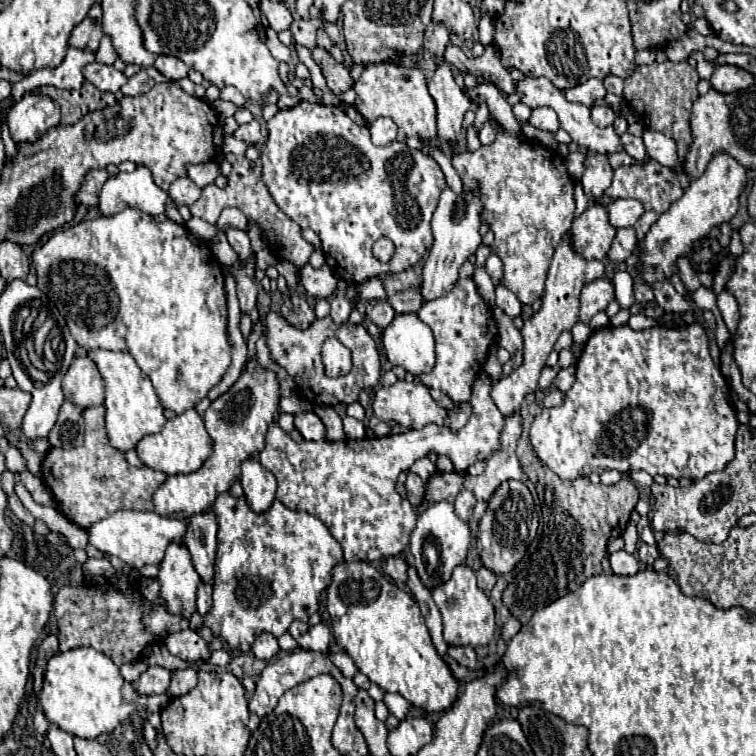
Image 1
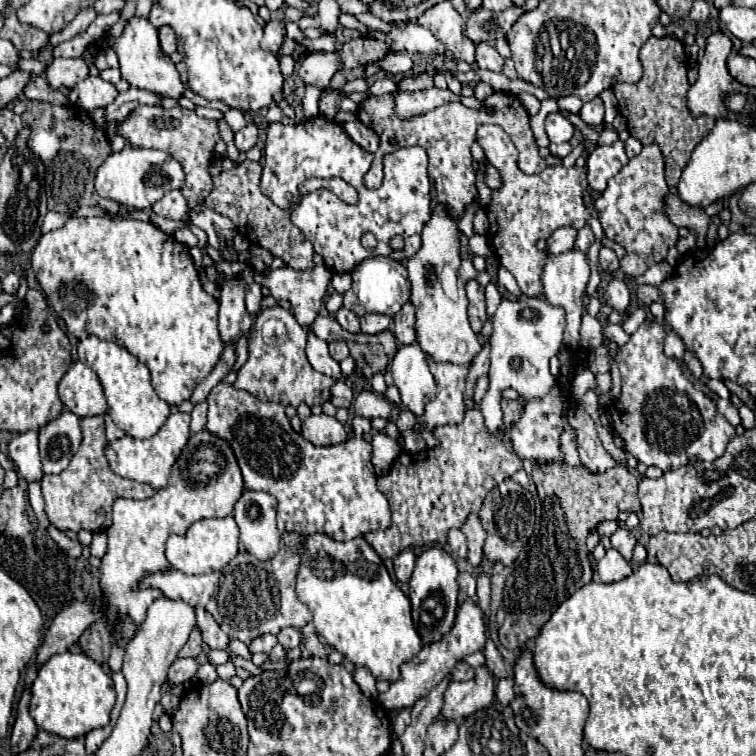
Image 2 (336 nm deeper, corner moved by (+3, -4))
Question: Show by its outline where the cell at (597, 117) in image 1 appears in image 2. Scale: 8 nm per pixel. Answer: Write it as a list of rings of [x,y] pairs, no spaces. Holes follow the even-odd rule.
[[[595,97],[593,101],[585,103],[583,109],[579,111],[579,117],[589,123],[591,127],[601,127],[603,125],[603,101],[599,97]]]

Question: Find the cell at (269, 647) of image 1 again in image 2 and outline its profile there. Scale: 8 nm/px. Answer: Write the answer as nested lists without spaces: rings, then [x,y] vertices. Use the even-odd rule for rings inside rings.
[[[261,635],[257,639],[251,641],[249,651],[251,653],[271,653],[271,649],[277,645],[277,637],[275,635]]]

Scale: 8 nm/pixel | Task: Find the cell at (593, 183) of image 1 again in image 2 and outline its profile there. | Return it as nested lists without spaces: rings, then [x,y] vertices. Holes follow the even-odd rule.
[[[559,227],[547,239],[547,243],[549,243],[547,251],[549,253],[565,253],[565,251],[569,251],[575,245],[575,235],[577,235],[577,229],[575,227]]]

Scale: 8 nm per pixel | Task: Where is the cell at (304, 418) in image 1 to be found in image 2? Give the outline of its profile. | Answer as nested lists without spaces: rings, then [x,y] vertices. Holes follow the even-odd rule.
[[[325,413],[309,415],[303,421],[301,435],[313,445],[335,445],[347,439],[347,431],[343,429],[343,425],[335,417],[329,417]]]

